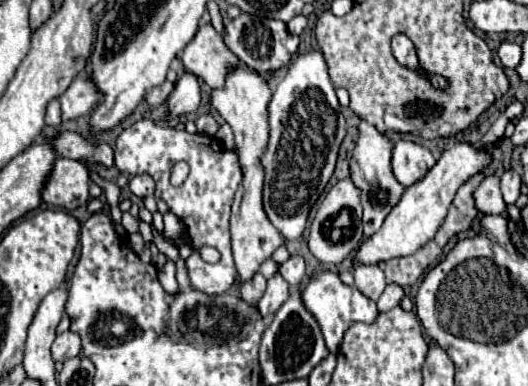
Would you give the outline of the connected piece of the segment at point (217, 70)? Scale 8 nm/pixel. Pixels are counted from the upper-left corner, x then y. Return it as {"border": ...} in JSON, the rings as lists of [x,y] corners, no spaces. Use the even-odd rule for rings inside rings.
{"border":[[[209,20],[201,22],[195,38],[185,46],[181,60],[189,72],[203,78],[211,88],[221,88],[229,68],[247,68],[233,56],[233,52],[229,52],[229,48],[225,48],[223,38],[215,32]]]}

